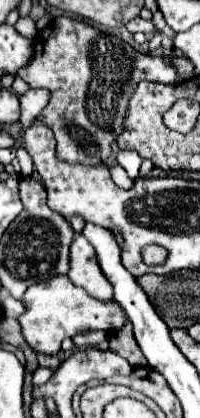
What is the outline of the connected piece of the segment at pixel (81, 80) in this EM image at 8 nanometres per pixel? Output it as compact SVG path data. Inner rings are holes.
M60 16L34 38L34 56L18 76L32 88L48 88L52 98L38 120L54 130L58 158L66 162L100 164L112 152L112 142L122 132L128 98L140 80L158 84L182 84L184 78L164 56L144 56L86 22Z

